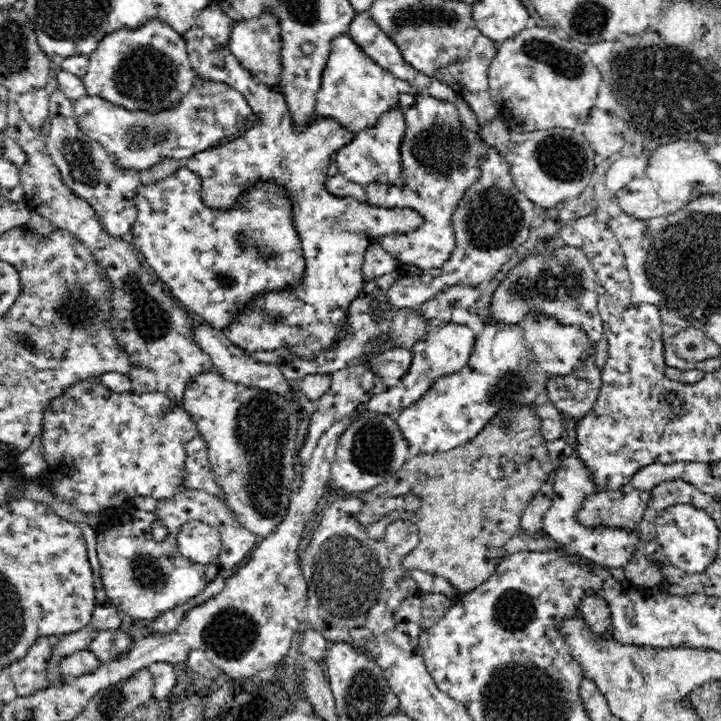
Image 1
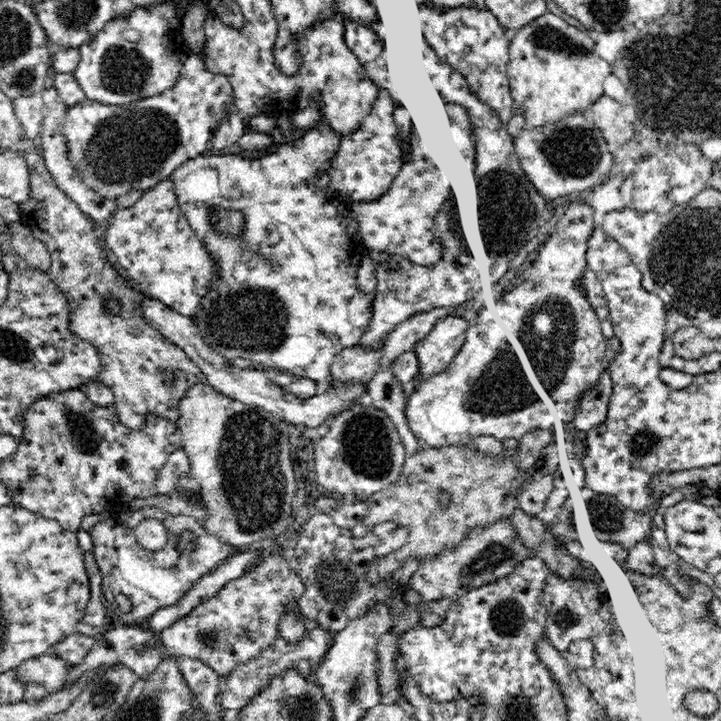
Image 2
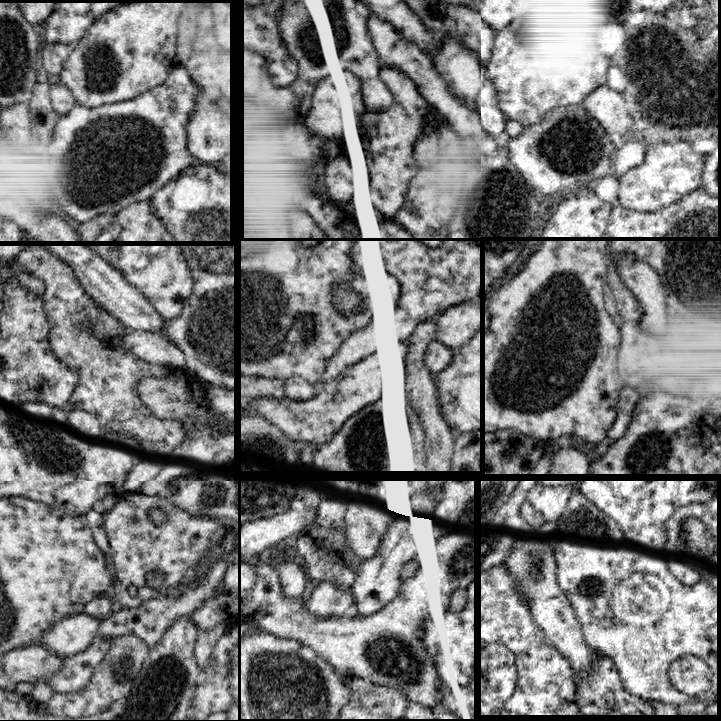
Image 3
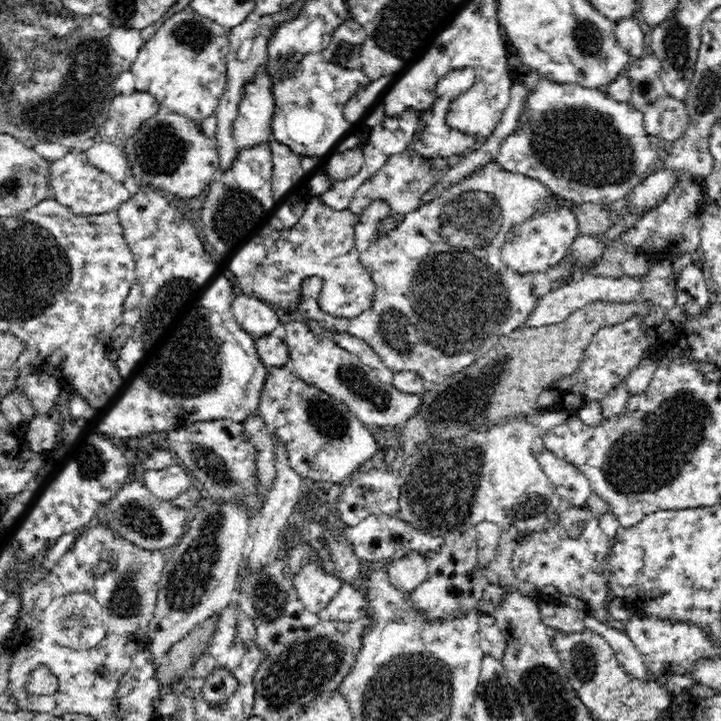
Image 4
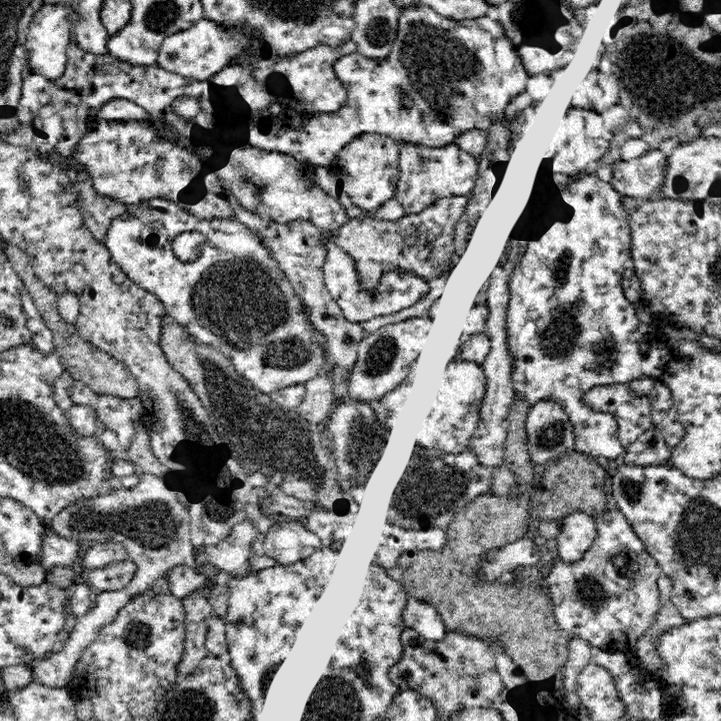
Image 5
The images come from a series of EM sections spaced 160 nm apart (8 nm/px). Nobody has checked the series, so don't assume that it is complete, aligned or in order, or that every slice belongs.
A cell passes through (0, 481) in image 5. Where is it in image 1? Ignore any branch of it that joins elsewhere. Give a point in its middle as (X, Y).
(102, 448)

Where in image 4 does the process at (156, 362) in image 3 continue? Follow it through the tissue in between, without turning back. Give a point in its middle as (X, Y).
(556, 306)

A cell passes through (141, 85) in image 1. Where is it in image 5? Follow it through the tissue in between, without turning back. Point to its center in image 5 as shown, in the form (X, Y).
(164, 1)

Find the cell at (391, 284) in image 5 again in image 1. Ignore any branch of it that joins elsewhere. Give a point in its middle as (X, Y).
(336, 232)

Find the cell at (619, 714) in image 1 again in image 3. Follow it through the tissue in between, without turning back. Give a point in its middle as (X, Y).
(631, 606)

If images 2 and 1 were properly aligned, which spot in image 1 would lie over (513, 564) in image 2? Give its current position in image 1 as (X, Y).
(521, 561)

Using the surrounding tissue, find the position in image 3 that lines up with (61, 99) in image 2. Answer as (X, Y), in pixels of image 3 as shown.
(46, 105)

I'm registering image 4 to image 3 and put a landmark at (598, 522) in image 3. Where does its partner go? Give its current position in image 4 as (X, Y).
(112, 504)

